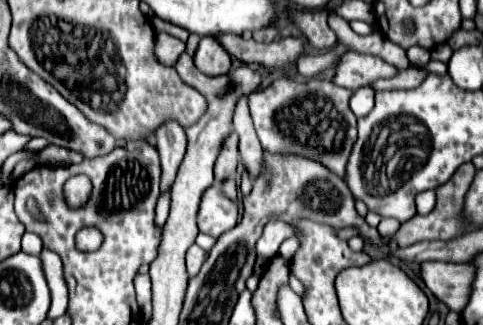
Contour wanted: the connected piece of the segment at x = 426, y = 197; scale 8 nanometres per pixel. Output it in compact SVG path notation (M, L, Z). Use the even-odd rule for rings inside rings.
M424 191L416 195L416 211L418 213L428 213L434 207L434 191Z

